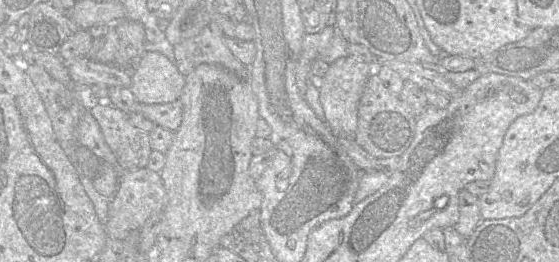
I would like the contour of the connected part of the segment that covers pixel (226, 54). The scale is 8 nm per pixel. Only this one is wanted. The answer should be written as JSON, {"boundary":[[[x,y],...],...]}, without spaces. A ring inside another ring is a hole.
{"boundary":[[[215,19],[202,31],[174,46],[175,65],[187,77],[200,64],[219,65],[248,81],[248,68],[243,65],[224,43],[224,35]]]}

